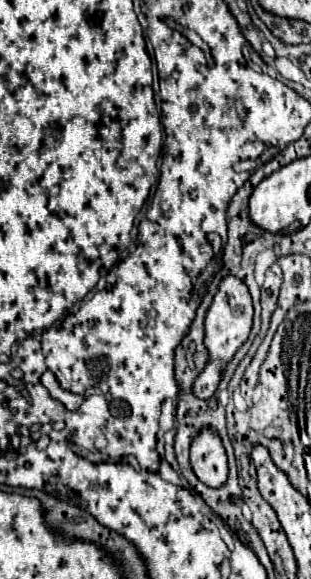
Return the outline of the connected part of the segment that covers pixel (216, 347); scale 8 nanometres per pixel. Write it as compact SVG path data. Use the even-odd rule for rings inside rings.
M234 275L226 277L220 283L220 289L212 301L212 307L206 313L206 337L204 343L210 351L210 363L206 365L206 369L199 374L196 381L194 381L194 395L198 399L210 399L217 390L218 385L222 379L222 369L224 365L232 359L232 355L236 353L236 349L248 339L250 335L250 327L252 327L252 299L250 293L246 289L246 285L236 279Z

